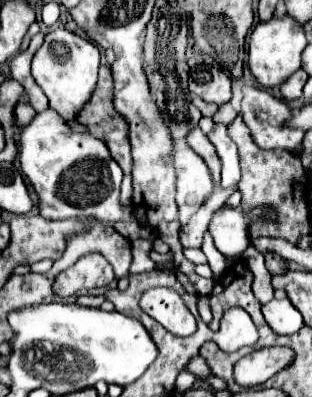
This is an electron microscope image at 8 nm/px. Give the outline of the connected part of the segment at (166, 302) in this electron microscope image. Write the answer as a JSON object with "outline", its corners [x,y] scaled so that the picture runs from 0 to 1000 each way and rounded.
{"outline":[[[497,723],[462,738],[462,756],[446,763],[452,778],[500,804],[545,839],[603,849],[628,834],[628,809],[577,743],[535,723]]]}

